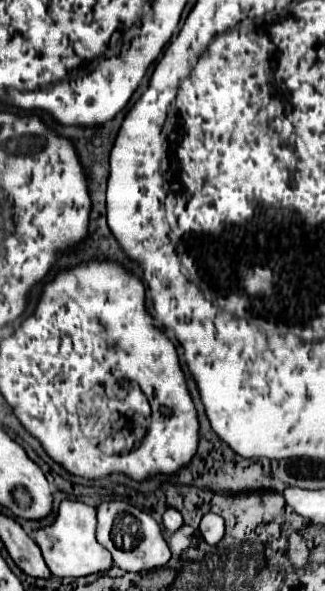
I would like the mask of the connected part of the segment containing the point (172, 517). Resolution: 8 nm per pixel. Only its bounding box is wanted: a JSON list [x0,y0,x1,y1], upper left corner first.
[162,506,182,532]

